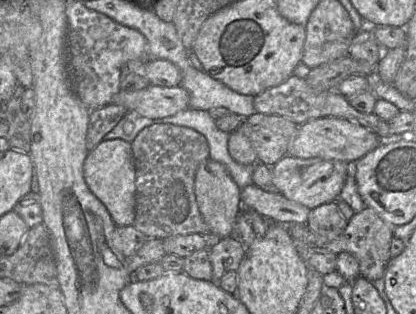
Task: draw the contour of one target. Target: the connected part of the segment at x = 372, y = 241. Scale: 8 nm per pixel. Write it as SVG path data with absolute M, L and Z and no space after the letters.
M366 207L359 213L355 213L347 222L344 232L334 240L326 240L314 234L306 224L289 223L286 225L287 230L293 241L301 241L308 246L314 246L326 249L332 253L340 254L342 252L351 253L358 260L359 276L370 282L383 278L385 270L390 261L390 246L394 238L394 226L384 221L373 209Z

